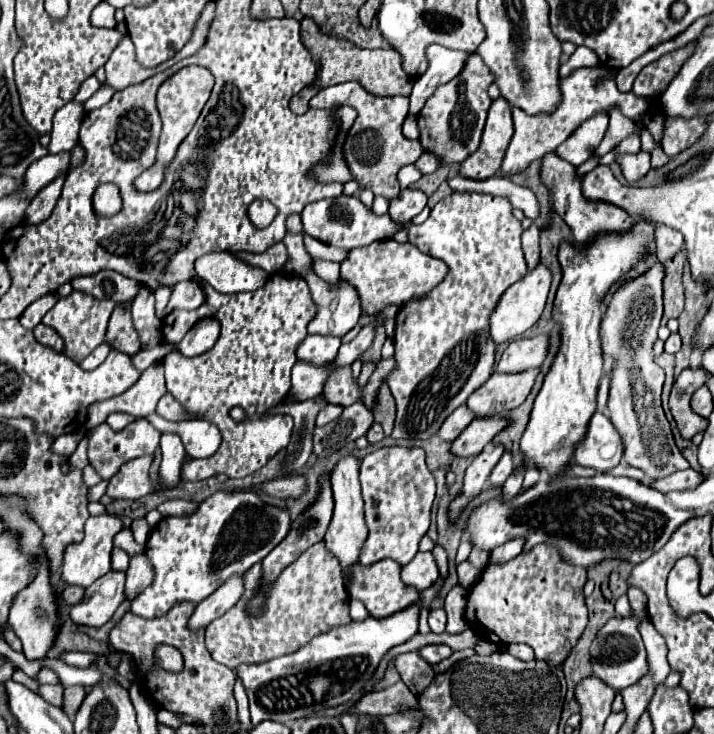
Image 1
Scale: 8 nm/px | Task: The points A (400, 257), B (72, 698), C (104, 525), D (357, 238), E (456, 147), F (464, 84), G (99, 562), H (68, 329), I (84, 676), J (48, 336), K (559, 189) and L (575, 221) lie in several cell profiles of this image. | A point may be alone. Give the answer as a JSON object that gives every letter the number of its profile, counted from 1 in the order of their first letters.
{"A":1,"B":2,"C":3,"D":4,"E":5,"F":5,"G":3,"H":6,"I":7,"J":8,"K":9,"L":9}

